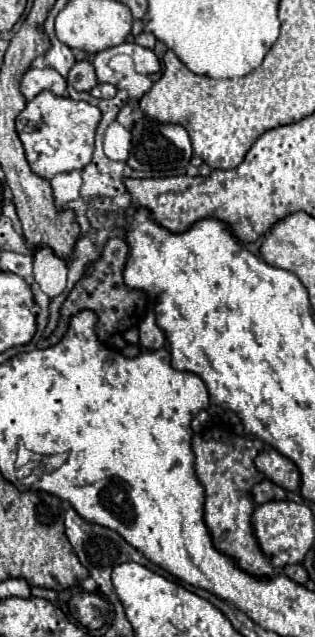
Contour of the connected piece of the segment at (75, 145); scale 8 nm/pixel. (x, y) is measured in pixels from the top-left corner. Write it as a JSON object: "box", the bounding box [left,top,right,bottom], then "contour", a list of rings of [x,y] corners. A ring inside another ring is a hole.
{"box":[16,90,102,180],"contour":[[[50,90],[40,92],[34,100],[26,104],[24,112],[20,112],[16,118],[16,132],[26,148],[30,168],[46,180],[52,180],[52,176],[62,172],[82,170],[92,160],[94,132],[100,118],[102,118],[100,110],[88,102],[76,102],[66,96],[54,96]],[[42,138],[48,140],[48,144],[52,146],[52,154],[34,152],[34,144],[40,142]]]}

